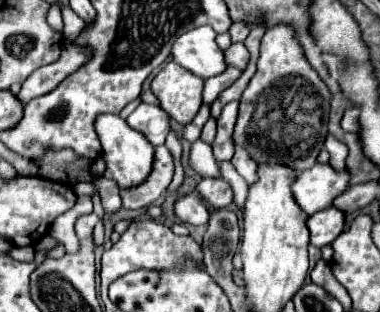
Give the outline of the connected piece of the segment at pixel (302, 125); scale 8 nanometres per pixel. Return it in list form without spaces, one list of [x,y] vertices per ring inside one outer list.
[[[288,23],[270,27],[262,37],[258,71],[240,97],[234,143],[244,145],[256,163],[274,161],[300,173],[316,163],[324,147],[328,113],[330,91],[302,55],[302,45],[294,39],[294,27]]]

